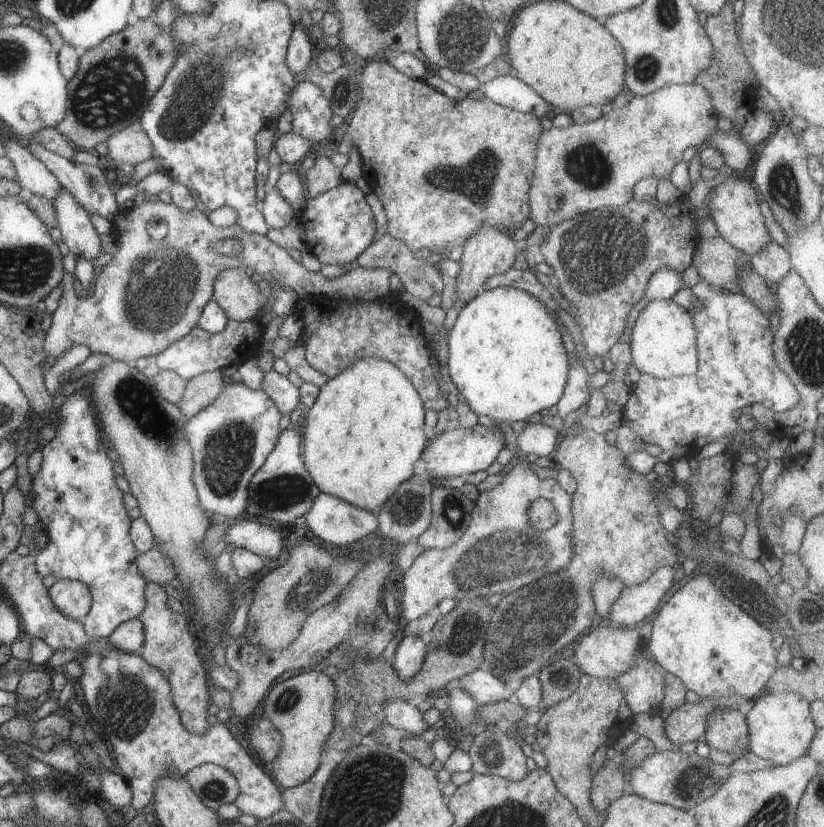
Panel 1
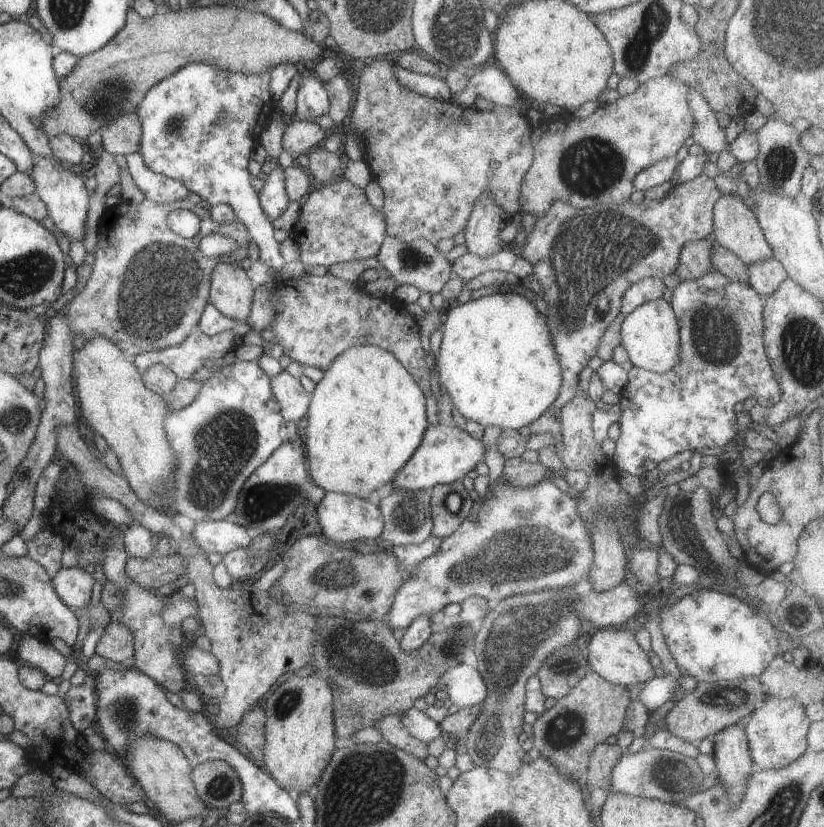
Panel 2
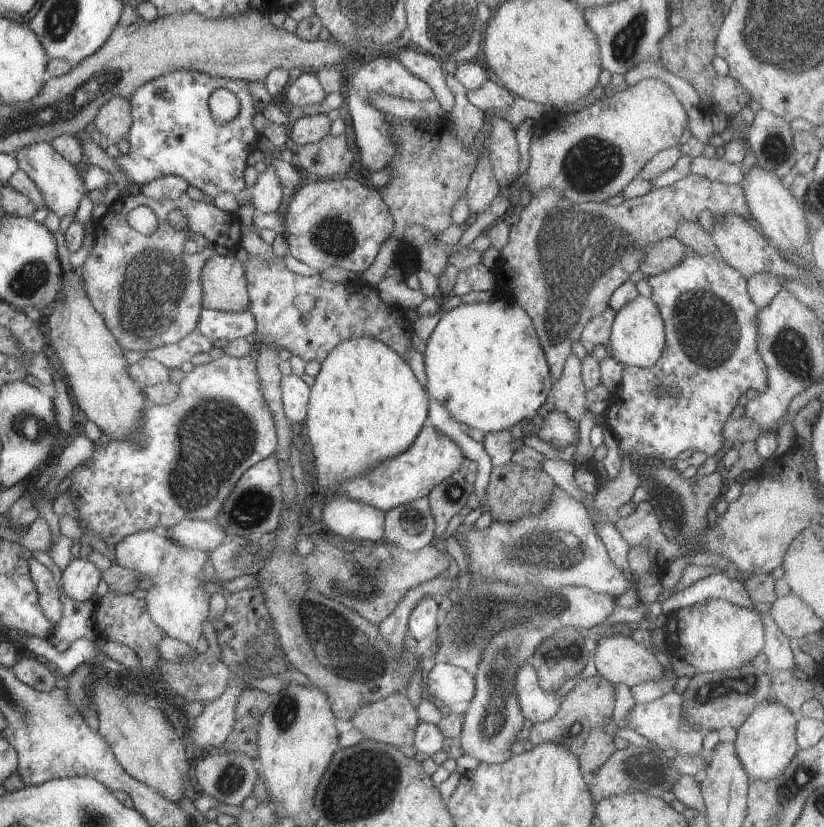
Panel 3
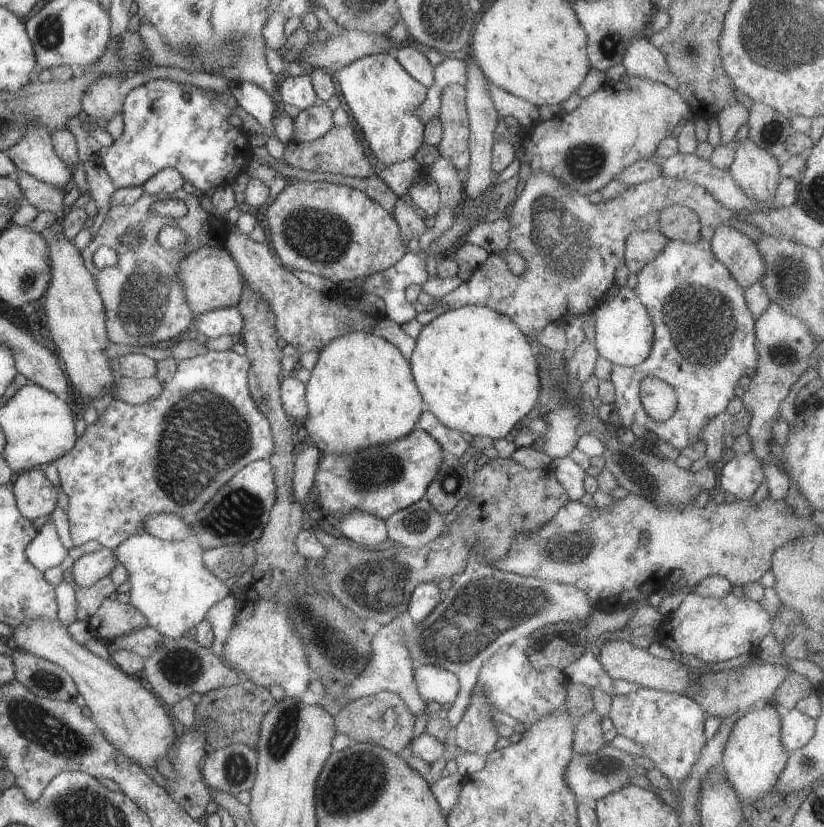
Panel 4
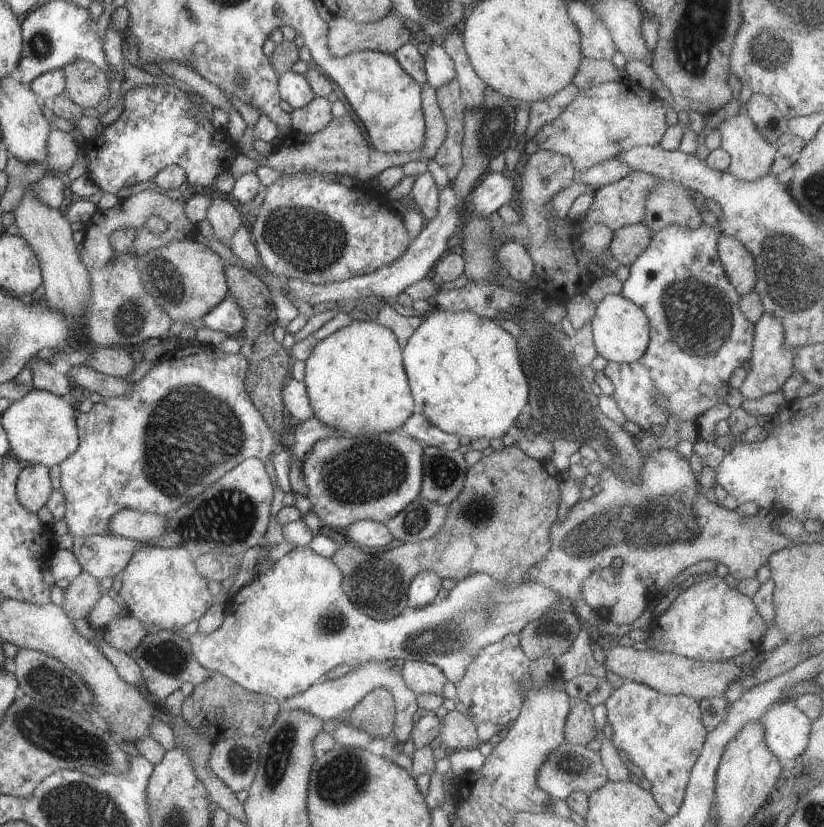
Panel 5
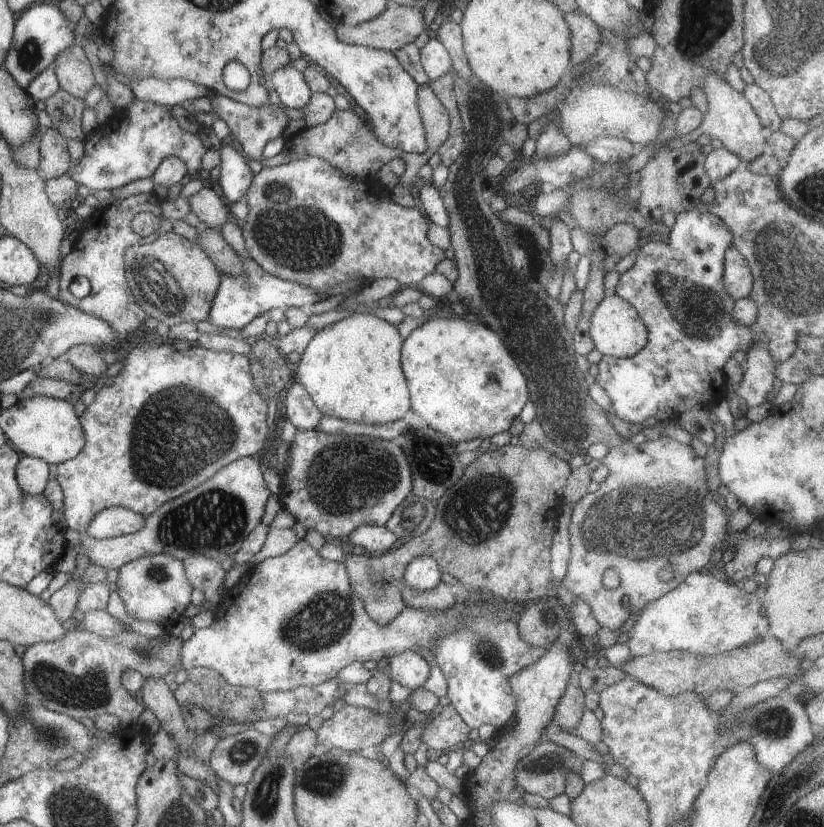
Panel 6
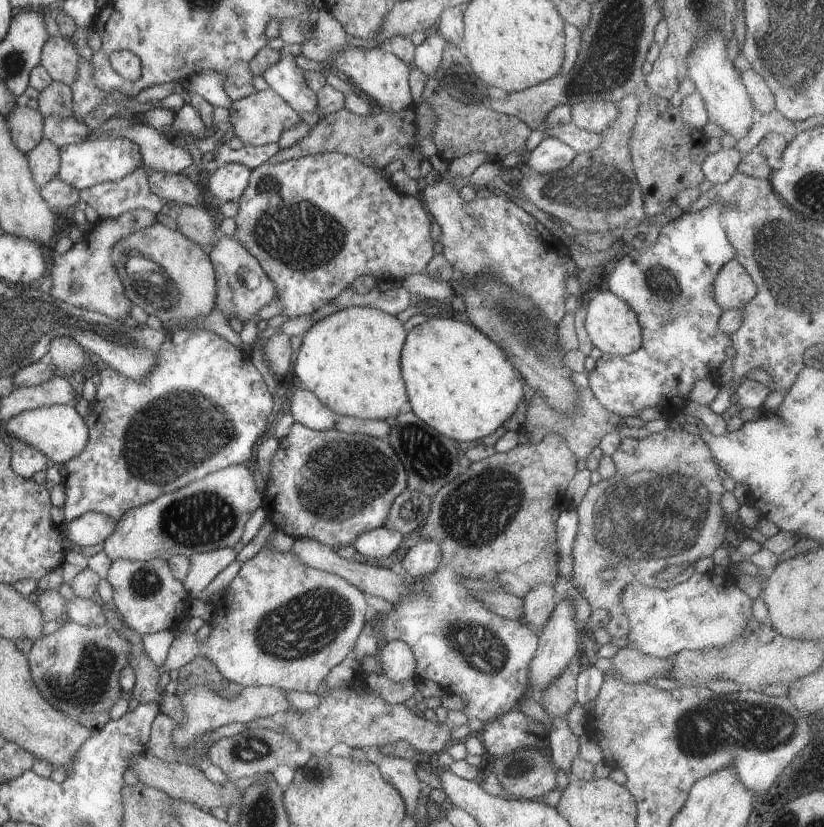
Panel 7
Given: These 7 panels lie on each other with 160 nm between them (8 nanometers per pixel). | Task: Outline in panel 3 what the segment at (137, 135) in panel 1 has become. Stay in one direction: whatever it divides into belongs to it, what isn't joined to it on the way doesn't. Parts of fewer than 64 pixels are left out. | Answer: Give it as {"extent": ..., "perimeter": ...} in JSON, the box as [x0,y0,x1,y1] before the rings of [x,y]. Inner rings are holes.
{"extent":[94,96,132,145],"perimeter":[[[114,96],[109,103],[98,112],[94,120],[96,130],[100,131],[104,145],[117,145],[125,140],[132,126],[131,104],[126,98]]]}

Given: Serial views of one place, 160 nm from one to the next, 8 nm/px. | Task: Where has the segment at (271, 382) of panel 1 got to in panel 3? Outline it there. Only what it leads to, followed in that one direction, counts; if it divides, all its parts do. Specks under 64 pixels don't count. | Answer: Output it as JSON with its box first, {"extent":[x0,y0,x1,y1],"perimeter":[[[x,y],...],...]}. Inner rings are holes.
{"extent":[281,376,311,429],"perimeter":[[[283,376],[281,380],[282,405],[286,418],[293,425],[300,429],[307,416],[311,388],[300,376]]]}

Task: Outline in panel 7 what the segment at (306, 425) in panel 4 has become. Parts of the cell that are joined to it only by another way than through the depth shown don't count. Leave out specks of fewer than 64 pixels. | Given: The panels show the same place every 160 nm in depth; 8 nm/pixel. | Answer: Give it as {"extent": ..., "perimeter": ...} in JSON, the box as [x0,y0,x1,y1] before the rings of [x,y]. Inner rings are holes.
{"extent":[293,306,409,422],"perimeter":[[[352,306],[316,321],[304,335],[296,362],[293,363],[294,374],[302,383],[302,388],[312,392],[321,404],[338,416],[386,422],[395,420],[402,406],[409,402],[401,376],[401,351],[407,336],[402,320],[371,307]]]}

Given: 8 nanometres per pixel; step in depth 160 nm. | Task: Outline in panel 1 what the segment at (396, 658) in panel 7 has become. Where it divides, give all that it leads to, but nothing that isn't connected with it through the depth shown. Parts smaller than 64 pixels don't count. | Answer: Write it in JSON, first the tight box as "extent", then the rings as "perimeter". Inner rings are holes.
{"extent":[453,667,515,705],"perimeter":[[[484,667],[464,675],[453,684],[468,691],[480,705],[513,700],[515,696],[514,691],[501,678]]]}

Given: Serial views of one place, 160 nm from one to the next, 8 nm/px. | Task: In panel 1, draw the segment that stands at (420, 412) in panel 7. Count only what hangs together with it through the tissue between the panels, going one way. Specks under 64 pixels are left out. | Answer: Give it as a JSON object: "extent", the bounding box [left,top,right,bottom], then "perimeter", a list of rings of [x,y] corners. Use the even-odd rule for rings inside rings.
{"extent":[448,287,569,422],"perimeter":[[[496,287],[488,289],[478,296],[475,296],[469,303],[466,303],[456,318],[456,323],[453,329],[448,334],[449,342],[449,374],[451,375],[451,388],[455,390],[460,396],[460,399],[474,411],[478,416],[488,416],[494,421],[498,422],[520,422],[520,420],[528,420],[536,412],[542,412],[551,406],[554,406],[560,398],[562,398],[565,386],[567,385],[567,378],[569,373],[568,353],[564,349],[562,342],[562,335],[558,330],[557,319],[547,307],[543,305],[535,296],[532,296],[526,291],[515,289],[512,287]]]}

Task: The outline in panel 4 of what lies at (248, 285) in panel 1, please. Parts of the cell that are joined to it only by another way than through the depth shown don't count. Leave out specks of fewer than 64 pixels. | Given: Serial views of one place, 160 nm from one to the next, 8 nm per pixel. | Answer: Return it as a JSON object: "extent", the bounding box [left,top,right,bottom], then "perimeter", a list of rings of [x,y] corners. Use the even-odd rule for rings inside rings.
{"extent":[176,246,244,315],"perimeter":[[[200,246],[198,250],[194,248],[194,252],[188,252],[184,256],[176,276],[182,284],[186,306],[190,306],[195,315],[220,308],[238,307],[244,290],[244,279],[238,272],[232,256],[222,246],[217,248]]]}

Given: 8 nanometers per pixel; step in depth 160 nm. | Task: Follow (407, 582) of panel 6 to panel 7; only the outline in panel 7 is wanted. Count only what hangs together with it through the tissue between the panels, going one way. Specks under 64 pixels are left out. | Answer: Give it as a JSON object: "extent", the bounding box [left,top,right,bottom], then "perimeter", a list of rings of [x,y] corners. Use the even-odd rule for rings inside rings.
{"extent":[401,538,444,578],"perimeter":[[[420,538],[418,544],[406,552],[401,563],[405,576],[410,574],[412,578],[424,578],[432,576],[434,570],[438,570],[444,562],[440,544]]]}

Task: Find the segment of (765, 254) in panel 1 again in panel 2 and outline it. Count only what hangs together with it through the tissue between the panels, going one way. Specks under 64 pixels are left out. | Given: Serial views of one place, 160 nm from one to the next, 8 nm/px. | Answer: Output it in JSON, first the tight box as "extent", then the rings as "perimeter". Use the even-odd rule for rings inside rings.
{"extent":[747,256,789,297],"perimeter":[[[774,256],[747,266],[748,284],[762,297],[772,294],[789,278],[782,263]]]}

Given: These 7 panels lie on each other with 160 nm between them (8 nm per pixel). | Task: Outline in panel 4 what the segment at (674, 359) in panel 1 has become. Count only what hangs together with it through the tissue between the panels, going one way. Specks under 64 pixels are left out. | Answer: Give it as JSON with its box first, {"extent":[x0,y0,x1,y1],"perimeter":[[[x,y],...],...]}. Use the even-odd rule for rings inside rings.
{"extent":[593,286,654,367],"perimeter":[[[627,286],[620,287],[619,292],[610,300],[603,300],[593,309],[596,336],[594,345],[599,357],[612,362],[613,365],[634,367],[641,364],[652,351],[654,326],[644,304],[638,299],[635,290]]]}

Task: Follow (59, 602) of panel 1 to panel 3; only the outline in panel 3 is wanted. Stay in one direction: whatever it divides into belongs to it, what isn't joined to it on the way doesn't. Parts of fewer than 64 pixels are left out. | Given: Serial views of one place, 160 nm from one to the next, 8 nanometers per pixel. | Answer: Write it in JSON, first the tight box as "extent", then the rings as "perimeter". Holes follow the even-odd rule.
{"extent":[62,559,104,601],"perimeter":[[[73,559],[62,571],[62,590],[68,598],[86,601],[96,597],[96,591],[104,573],[88,560]]]}

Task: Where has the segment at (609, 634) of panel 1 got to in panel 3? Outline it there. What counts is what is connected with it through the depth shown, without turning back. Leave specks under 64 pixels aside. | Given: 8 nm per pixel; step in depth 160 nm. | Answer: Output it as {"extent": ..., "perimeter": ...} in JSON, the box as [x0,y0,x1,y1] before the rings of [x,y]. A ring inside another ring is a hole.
{"extent":[594,636,666,687],"perimeter":[[[608,636],[602,638],[596,646],[594,663],[598,675],[611,684],[624,684],[632,687],[654,680],[662,680],[666,676],[666,668],[657,660],[648,645],[636,643],[631,637]]]}

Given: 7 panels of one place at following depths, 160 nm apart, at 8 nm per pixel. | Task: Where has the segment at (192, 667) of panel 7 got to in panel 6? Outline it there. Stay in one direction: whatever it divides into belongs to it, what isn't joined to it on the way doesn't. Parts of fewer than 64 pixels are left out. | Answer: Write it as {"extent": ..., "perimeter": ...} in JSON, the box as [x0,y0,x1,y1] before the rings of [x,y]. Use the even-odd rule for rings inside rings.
{"extent":[174,667,266,726],"perimeter":[[[194,667],[188,671],[188,679],[174,693],[178,704],[194,705],[205,704],[215,716],[215,721],[219,723],[223,717],[228,717],[232,722],[239,722],[241,725],[252,726],[255,721],[262,721],[266,717],[266,712],[262,706],[261,692],[256,688],[240,687],[230,685],[213,669]]]}

